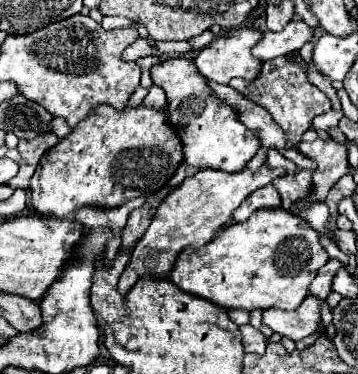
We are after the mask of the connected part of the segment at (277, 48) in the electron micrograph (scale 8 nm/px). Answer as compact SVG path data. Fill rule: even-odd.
M289 22L281 32L263 32L263 38L253 46L251 52L255 58L265 62L301 50L301 46L311 38L313 30L305 22Z

